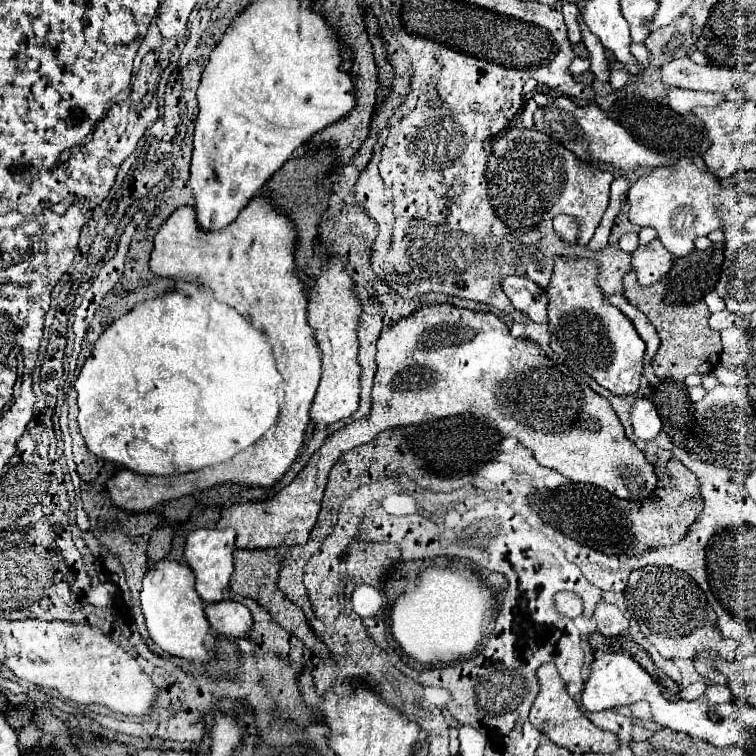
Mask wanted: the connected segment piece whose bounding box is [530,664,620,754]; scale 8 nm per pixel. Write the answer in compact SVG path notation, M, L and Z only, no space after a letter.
M544 664L538 670L538 682L540 682L540 692L530 708L530 722L546 734L554 744L568 748L570 752L616 752L618 750L618 738L614 732L606 732L598 726L594 726L576 706L574 698L566 692L566 684L562 676L558 674L554 664Z

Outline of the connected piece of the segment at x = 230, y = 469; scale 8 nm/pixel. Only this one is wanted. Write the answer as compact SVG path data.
M258 194L248 202L248 206L238 214L238 218L232 224L228 224L226 228L222 228L218 232L208 232L198 226L194 206L180 206L166 218L166 222L156 232L154 250L152 250L148 264L156 276L198 284L202 288L206 286L208 290L212 290L212 294L218 302L224 302L232 308L236 308L244 318L248 318L248 322L252 322L258 330L262 330L276 352L276 362L282 372L284 390L280 390L280 414L278 414L276 424L260 438L260 442L252 444L248 450L236 454L228 462L208 466L204 470L196 470L196 472L188 472L188 474L168 476L168 478L140 476L132 470L120 470L108 482L108 492L112 496L112 502L124 510L146 512L160 502L182 498L196 490L206 490L206 488L212 488L212 486L224 484L224 482L238 482L238 484L248 484L248 486L270 488L276 480L280 480L286 474L286 470L294 462L294 458L304 442L304 430L310 420L308 412L310 412L310 406L312 406L312 400L314 400L314 394L318 390L320 376L322 376L322 354L320 354L320 348L316 346L318 344L316 338L312 338L314 328L308 324L308 318L306 318L306 304L308 304L306 284L296 274L296 224L294 224L294 220L288 218L288 214L284 214L282 210L276 210L272 198Z

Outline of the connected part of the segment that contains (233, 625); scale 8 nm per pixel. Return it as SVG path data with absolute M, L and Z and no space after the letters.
M234 600L206 604L206 618L214 632L230 638L242 638L252 628L252 616L244 604Z

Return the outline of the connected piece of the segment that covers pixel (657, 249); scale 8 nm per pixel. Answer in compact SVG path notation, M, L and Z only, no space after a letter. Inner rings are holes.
M652 240L644 246L638 246L632 258L632 268L638 274L642 286L654 284L668 274L672 266L672 254L662 246L660 240Z

